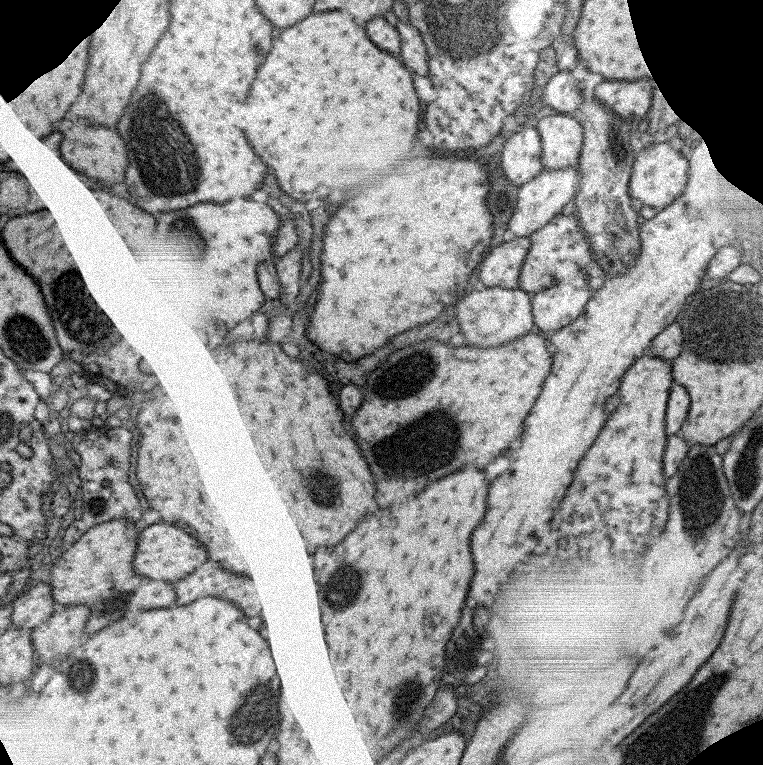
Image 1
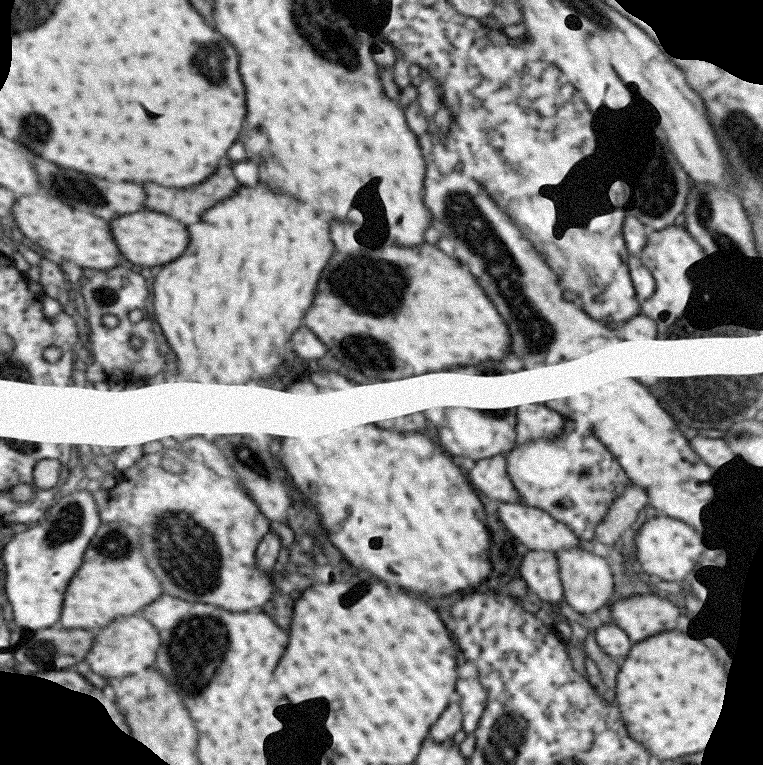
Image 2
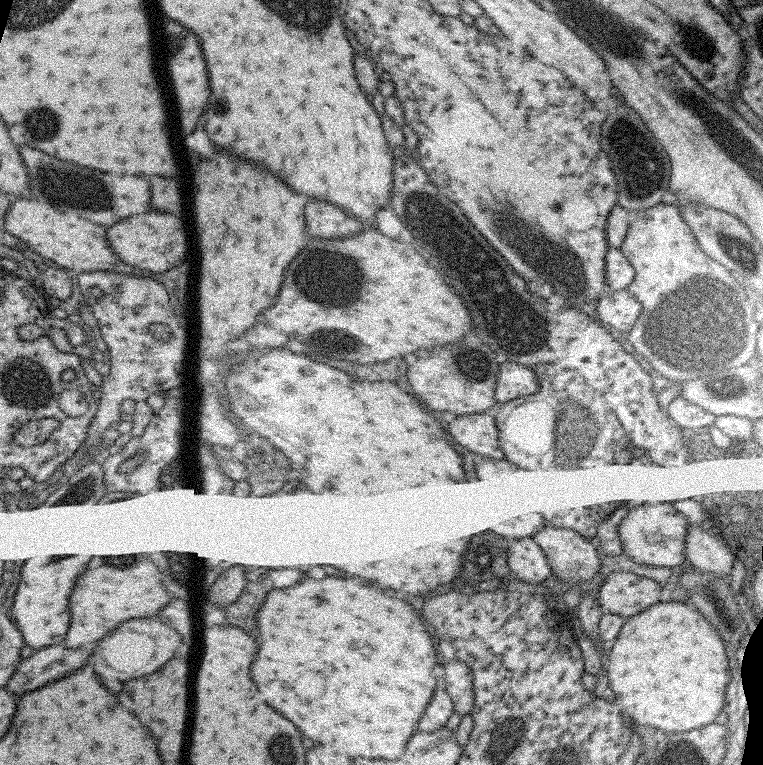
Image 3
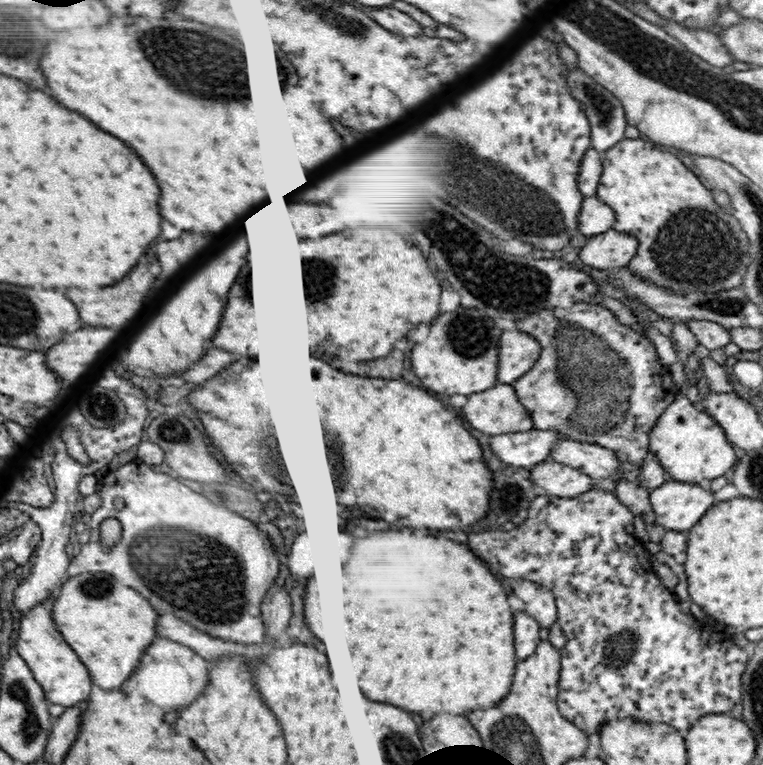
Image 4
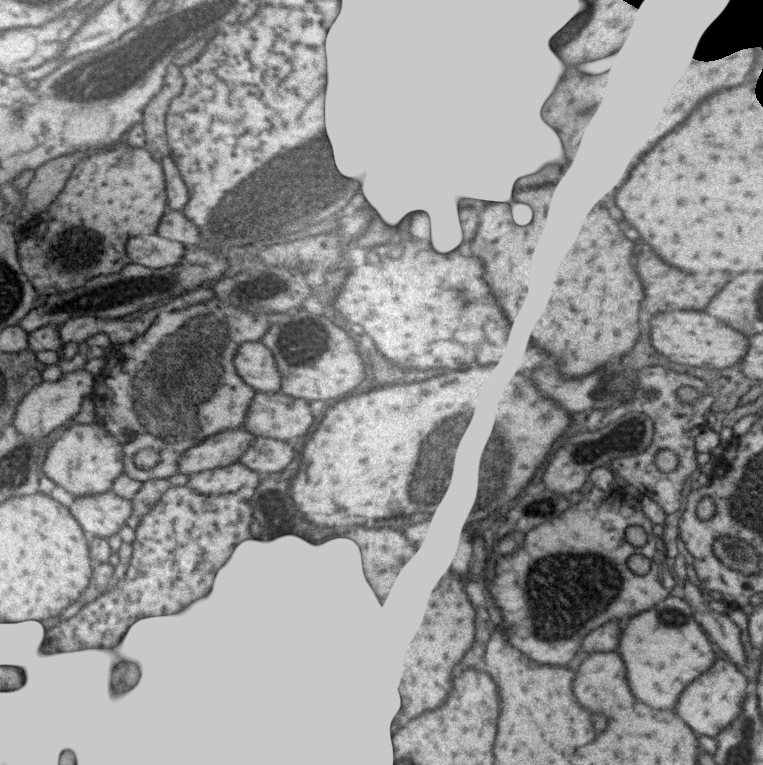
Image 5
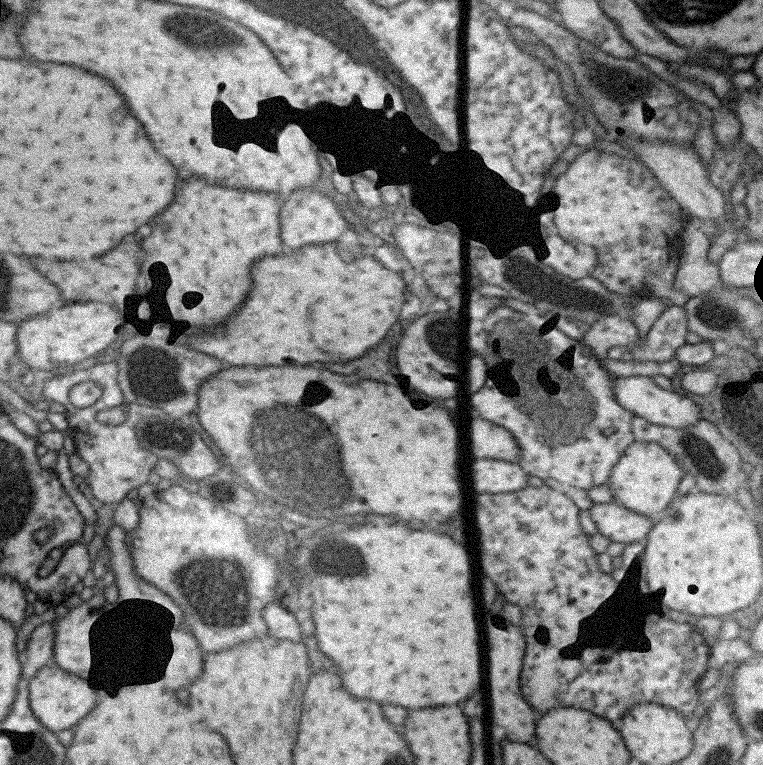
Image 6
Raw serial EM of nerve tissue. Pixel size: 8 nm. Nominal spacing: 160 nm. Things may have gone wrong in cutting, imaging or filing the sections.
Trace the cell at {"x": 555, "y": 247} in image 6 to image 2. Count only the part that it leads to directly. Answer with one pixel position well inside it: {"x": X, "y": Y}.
{"x": 640, "y": 331}

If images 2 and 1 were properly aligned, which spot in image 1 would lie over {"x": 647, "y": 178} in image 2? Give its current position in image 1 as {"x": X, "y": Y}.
{"x": 695, "y": 503}

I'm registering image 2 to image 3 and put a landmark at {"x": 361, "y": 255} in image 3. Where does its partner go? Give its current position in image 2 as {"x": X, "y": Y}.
{"x": 383, "y": 255}

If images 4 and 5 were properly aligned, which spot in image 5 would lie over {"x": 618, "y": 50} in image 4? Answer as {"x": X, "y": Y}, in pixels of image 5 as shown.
{"x": 135, "y": 64}

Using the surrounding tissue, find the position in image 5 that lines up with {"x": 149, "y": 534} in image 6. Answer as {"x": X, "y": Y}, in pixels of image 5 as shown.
{"x": 634, "y": 540}

